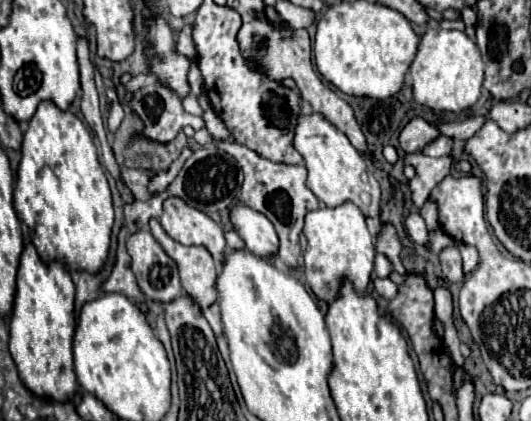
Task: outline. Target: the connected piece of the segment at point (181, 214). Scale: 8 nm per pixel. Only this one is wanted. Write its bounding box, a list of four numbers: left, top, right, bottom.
[159,198,227,268]

